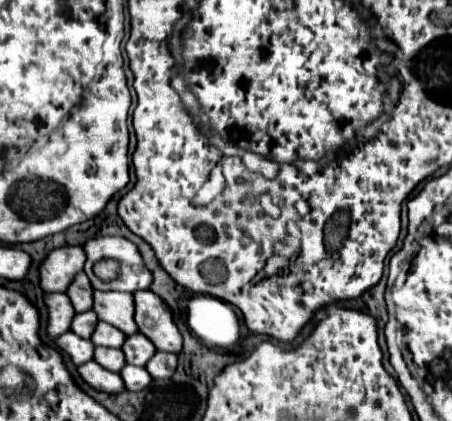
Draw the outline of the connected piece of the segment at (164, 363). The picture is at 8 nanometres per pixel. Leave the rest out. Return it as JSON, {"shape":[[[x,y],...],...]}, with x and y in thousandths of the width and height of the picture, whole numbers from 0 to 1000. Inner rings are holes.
{"shape":[[[347,836],[334,860],[325,860],[321,869],[330,879],[330,888],[352,903],[352,898],[378,898],[383,879],[392,879],[392,841],[374,841],[374,836]]]}

